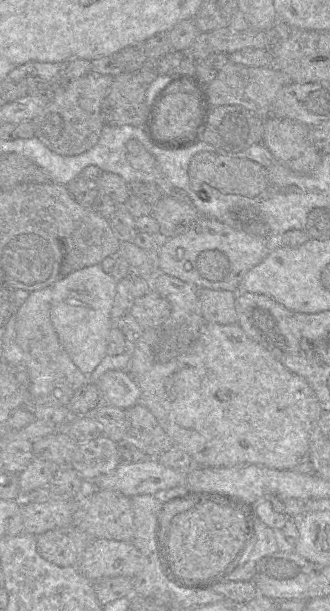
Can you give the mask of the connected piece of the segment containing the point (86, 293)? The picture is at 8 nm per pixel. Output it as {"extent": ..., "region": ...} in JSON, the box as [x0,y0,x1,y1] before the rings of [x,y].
{"extent":[50,264,117,376],"region":[[[98,264],[74,271],[51,287],[50,319],[53,329],[72,362],[89,376],[107,355],[107,338],[114,326],[111,310],[117,282]]]}

